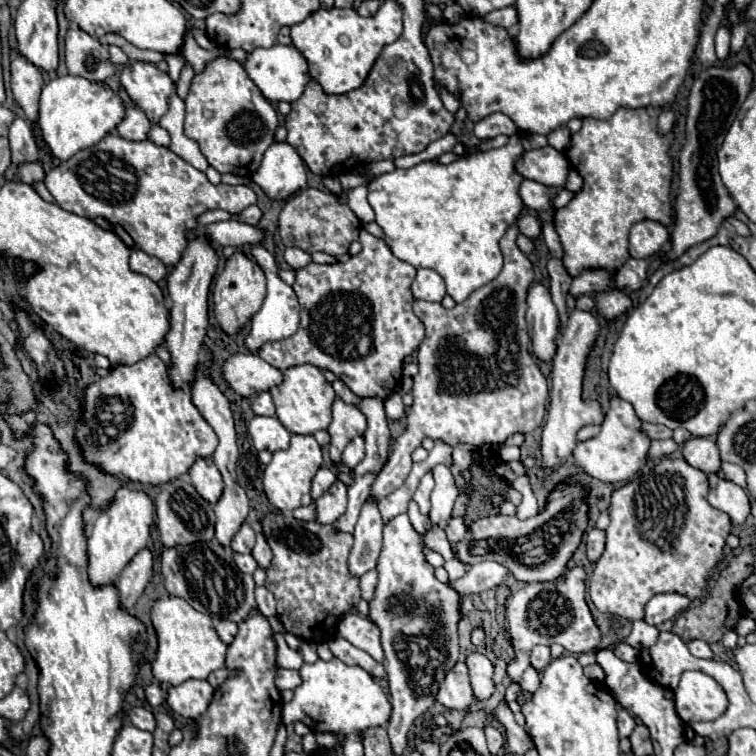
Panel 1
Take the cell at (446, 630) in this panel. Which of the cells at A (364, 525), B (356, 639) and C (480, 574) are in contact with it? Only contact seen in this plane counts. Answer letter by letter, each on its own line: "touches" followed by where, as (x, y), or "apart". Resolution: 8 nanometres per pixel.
A: touches (381, 546)
B: touches (378, 636)
C: touches (455, 591)

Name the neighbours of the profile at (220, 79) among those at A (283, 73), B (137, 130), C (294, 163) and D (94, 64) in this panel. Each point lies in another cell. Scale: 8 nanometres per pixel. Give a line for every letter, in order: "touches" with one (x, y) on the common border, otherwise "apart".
A: touches (255, 84)
B: apart
C: touches (261, 160)
D: apart

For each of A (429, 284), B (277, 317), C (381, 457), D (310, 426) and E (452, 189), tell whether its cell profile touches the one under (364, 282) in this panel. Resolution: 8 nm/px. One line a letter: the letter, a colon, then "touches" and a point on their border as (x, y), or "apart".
A: touches (411, 284)
B: touches (298, 322)
C: touches (372, 397)
D: touches (302, 364)
E: touches (397, 256)

